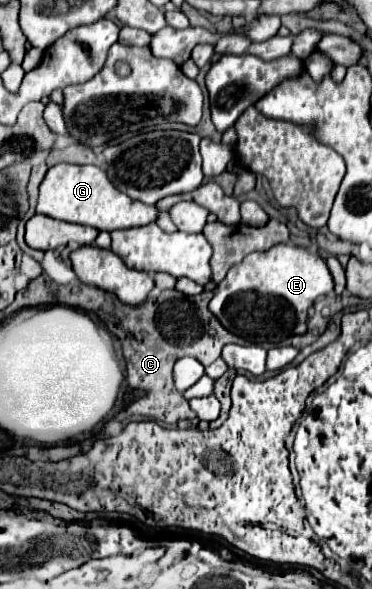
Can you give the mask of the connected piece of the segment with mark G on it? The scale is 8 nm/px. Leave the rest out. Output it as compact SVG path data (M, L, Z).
M56 164L48 170L44 182L40 184L40 198L38 198L36 212L64 222L92 226L96 230L106 230L106 232L146 226L158 220L158 208L150 208L148 204L130 200L126 194L114 188L104 168L76 166L76 164Z

